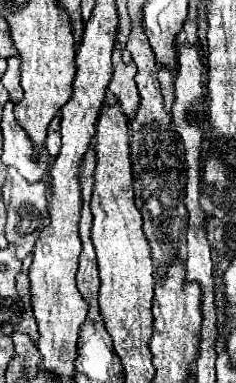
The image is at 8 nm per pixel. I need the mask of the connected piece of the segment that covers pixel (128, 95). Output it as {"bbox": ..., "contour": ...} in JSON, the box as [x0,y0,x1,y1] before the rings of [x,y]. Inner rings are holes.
{"bbox":[109,47,139,143],"contour":[[[115,47],[115,53],[113,53],[113,79],[109,83],[109,91],[119,99],[123,111],[128,118],[128,135],[129,143],[131,142],[131,133],[129,133],[130,123],[135,115],[135,109],[139,105],[139,93],[137,93],[137,87],[135,87],[135,73],[137,73],[137,65],[131,61],[129,65],[123,63],[121,59],[121,51],[119,47]]]}

